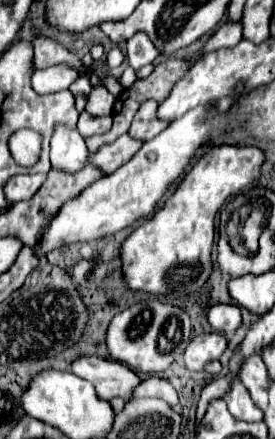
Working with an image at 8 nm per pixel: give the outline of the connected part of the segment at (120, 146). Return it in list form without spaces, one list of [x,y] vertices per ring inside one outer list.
[[[124,133],[116,141],[102,145],[96,153],[90,153],[88,159],[90,159],[90,165],[100,169],[104,175],[108,175],[108,173],[114,173],[126,161],[130,161],[130,157],[140,149],[140,145],[142,141],[132,139],[128,133]]]

